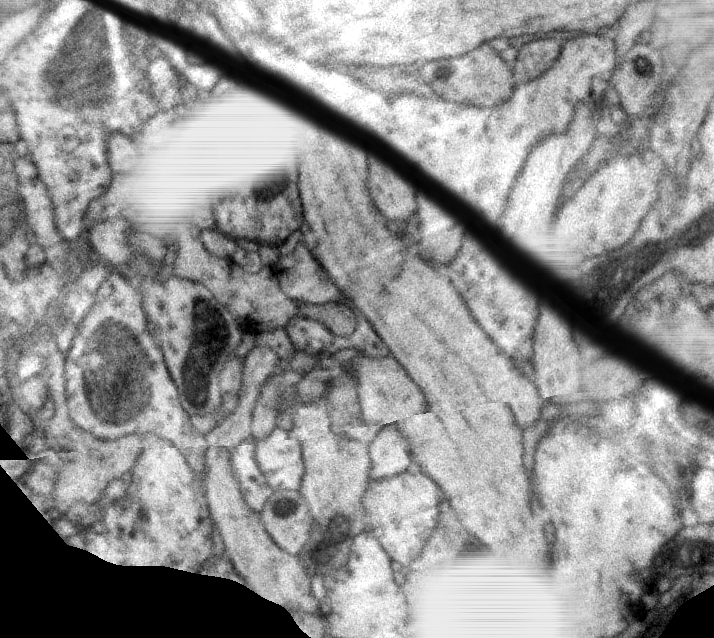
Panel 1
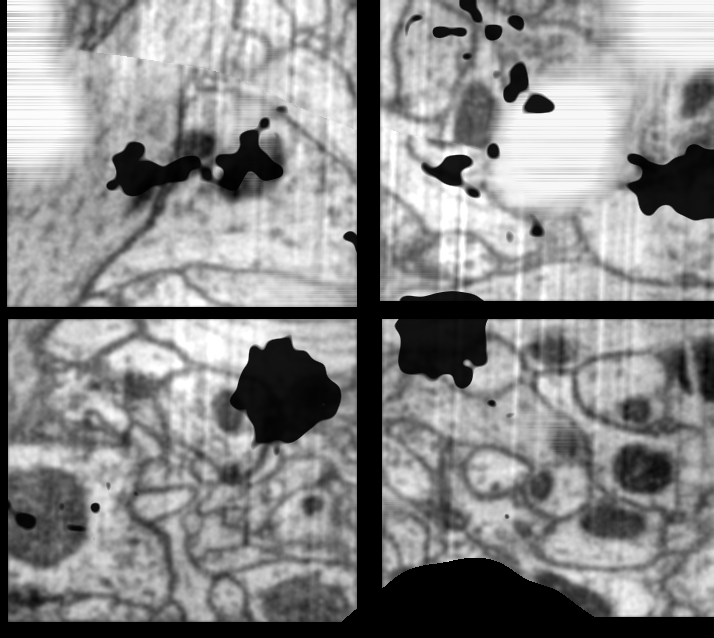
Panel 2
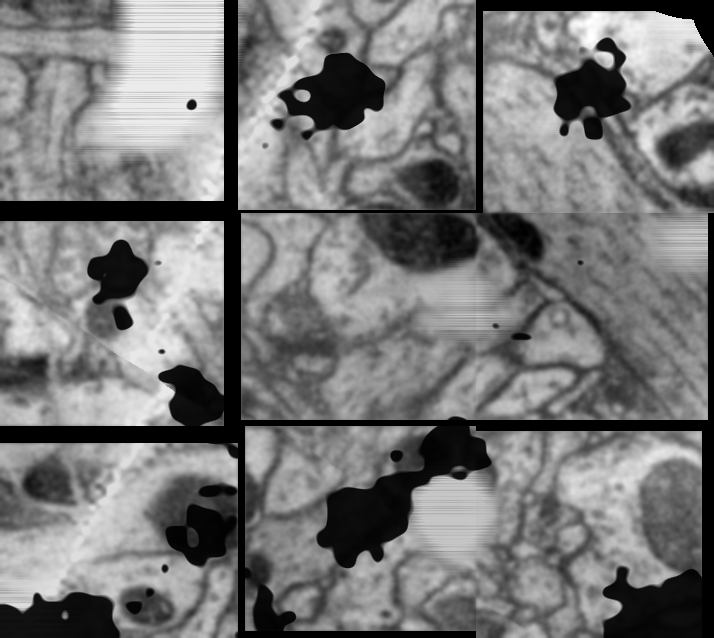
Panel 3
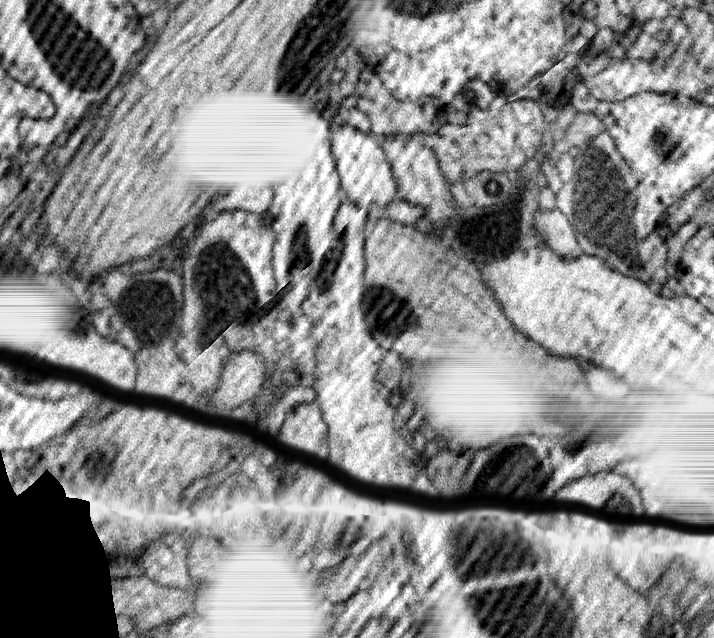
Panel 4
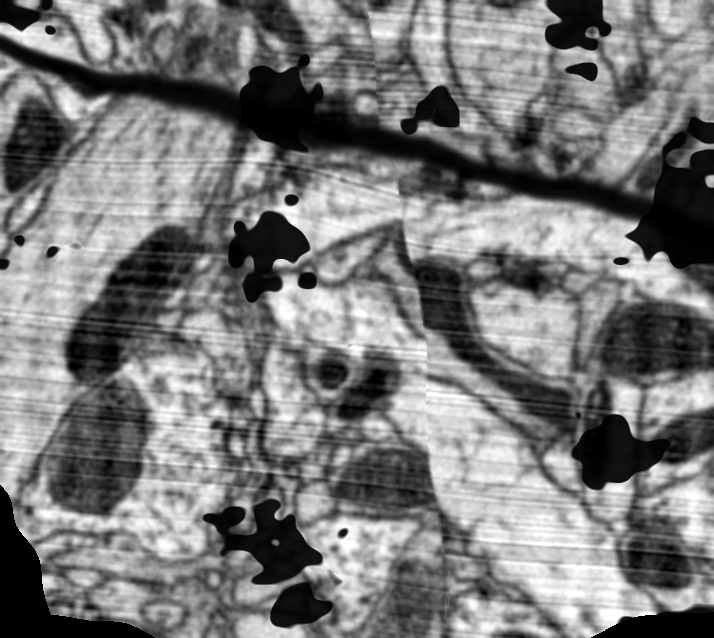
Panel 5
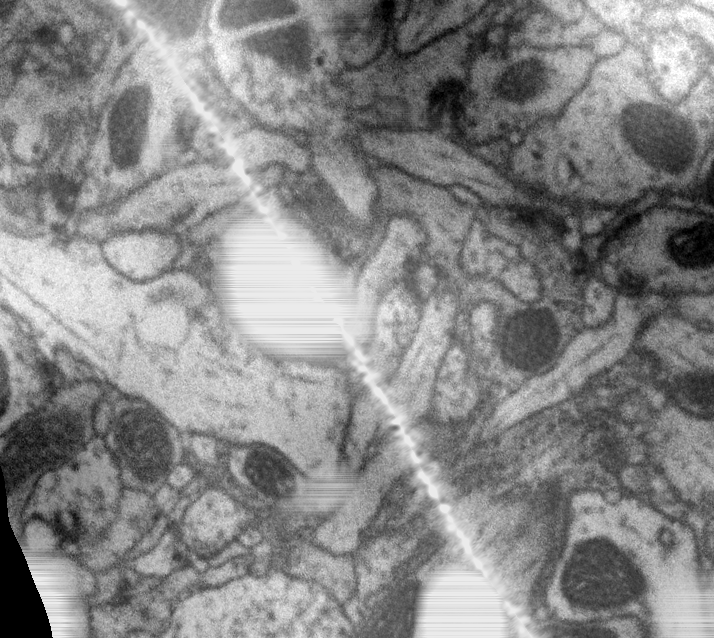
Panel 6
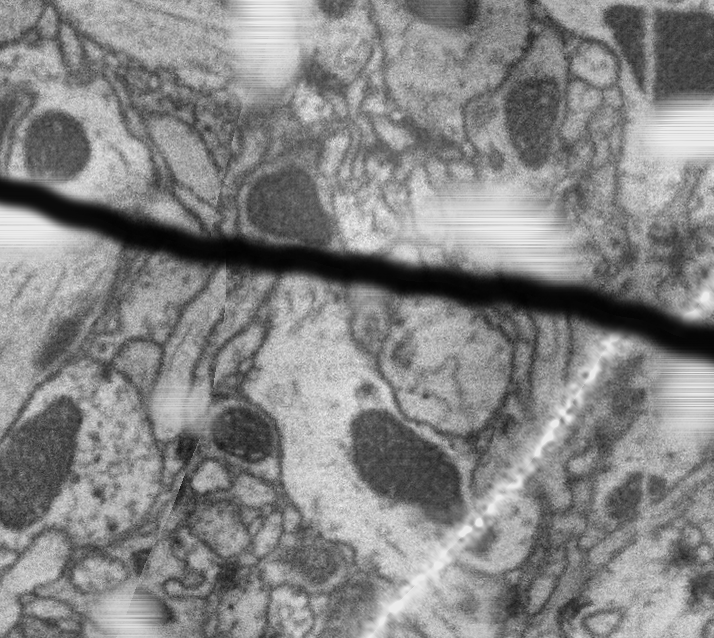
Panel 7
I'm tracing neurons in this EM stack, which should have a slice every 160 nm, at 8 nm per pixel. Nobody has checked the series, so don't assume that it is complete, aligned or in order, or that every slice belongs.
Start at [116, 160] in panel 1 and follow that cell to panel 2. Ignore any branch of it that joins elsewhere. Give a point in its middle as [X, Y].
[150, 507]

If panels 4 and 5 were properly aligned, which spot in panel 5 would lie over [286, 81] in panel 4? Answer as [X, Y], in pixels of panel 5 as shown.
[160, 242]

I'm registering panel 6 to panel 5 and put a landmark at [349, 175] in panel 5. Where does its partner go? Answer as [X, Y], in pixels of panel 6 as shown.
[408, 381]

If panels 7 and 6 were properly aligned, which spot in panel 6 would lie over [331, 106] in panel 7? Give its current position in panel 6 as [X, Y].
[597, 269]

